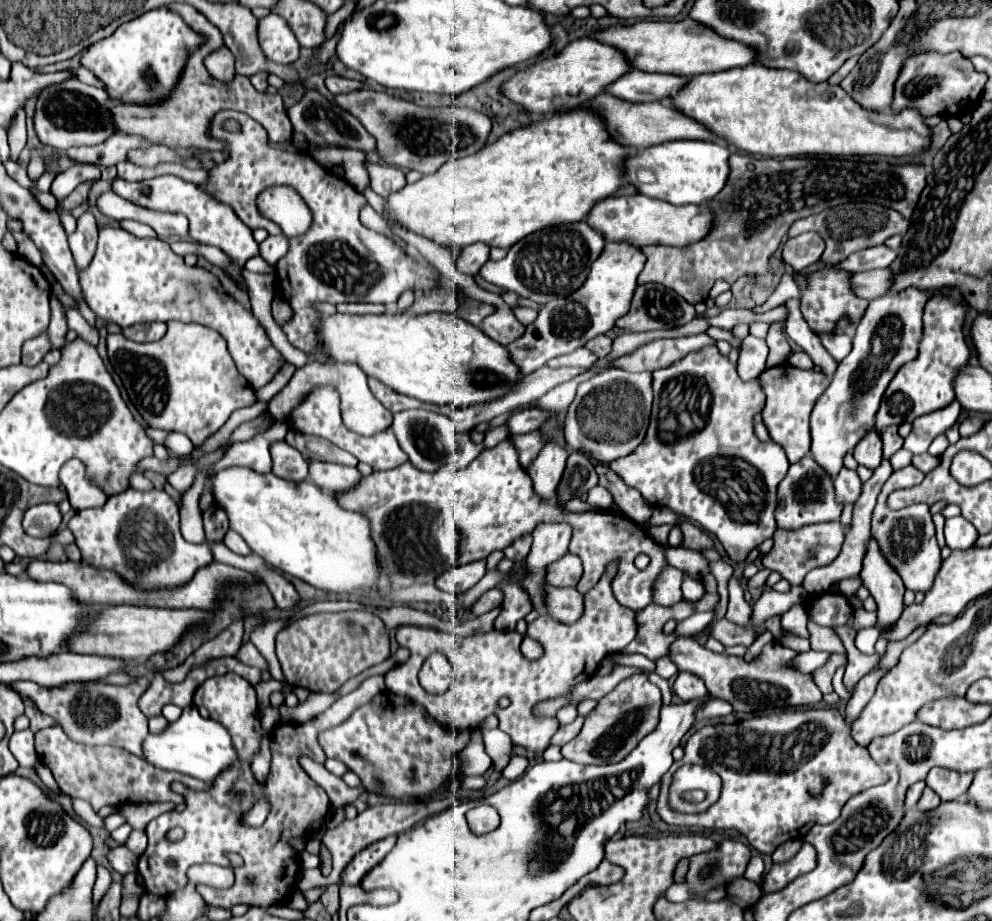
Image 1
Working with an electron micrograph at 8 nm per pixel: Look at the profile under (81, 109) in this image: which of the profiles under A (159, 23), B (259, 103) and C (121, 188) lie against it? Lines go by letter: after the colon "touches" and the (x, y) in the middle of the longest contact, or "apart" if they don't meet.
A: touches (108, 94)
B: touches (113, 116)
C: apart

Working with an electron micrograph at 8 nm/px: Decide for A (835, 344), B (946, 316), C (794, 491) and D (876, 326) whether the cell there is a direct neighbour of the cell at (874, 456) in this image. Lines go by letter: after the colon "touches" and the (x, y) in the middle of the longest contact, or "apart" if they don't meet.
A: apart
B: touches (881, 441)
C: apart
D: touches (862, 439)

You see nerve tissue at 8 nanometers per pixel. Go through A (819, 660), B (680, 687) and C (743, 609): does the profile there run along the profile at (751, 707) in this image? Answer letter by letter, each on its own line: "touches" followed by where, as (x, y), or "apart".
A: touches (799, 668)
B: touches (699, 677)
C: apart

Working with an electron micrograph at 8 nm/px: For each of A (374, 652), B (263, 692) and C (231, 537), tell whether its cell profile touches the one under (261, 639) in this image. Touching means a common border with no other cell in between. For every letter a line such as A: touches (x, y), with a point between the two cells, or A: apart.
A: touches (278, 659)
B: touches (279, 681)
C: apart

